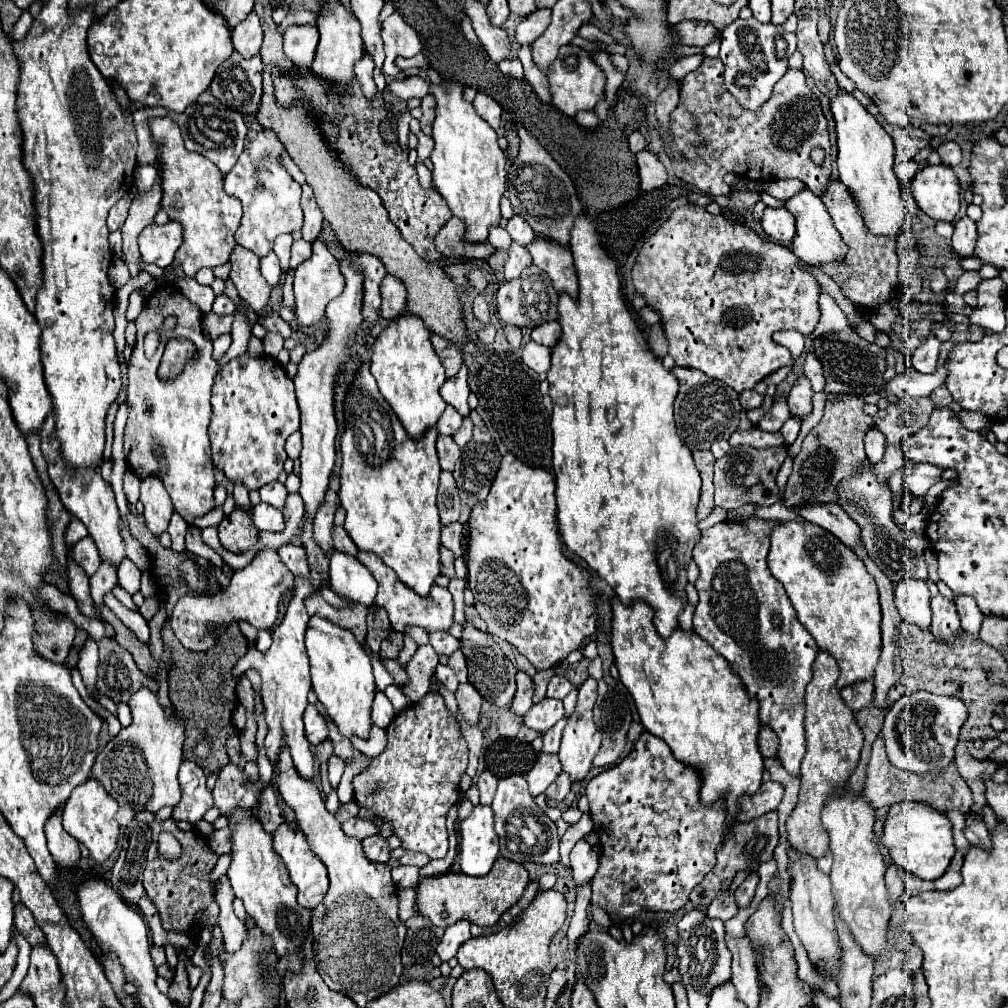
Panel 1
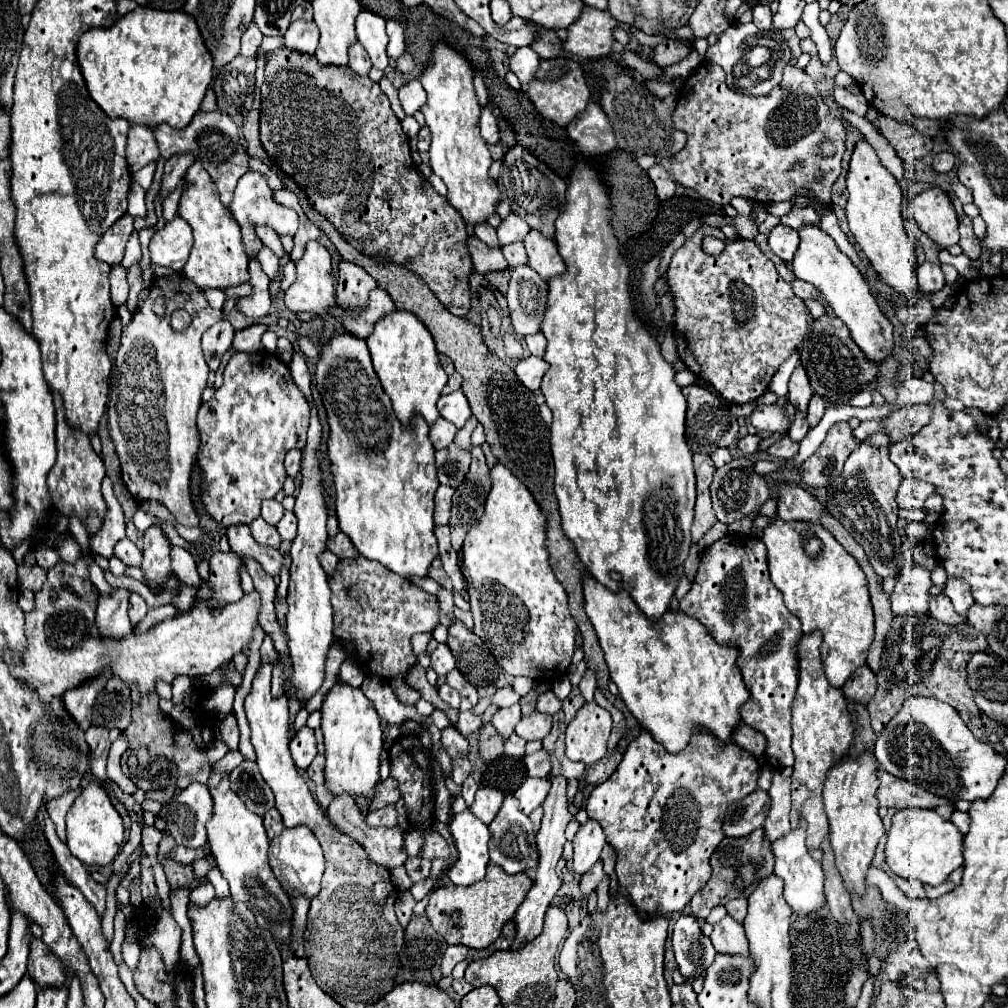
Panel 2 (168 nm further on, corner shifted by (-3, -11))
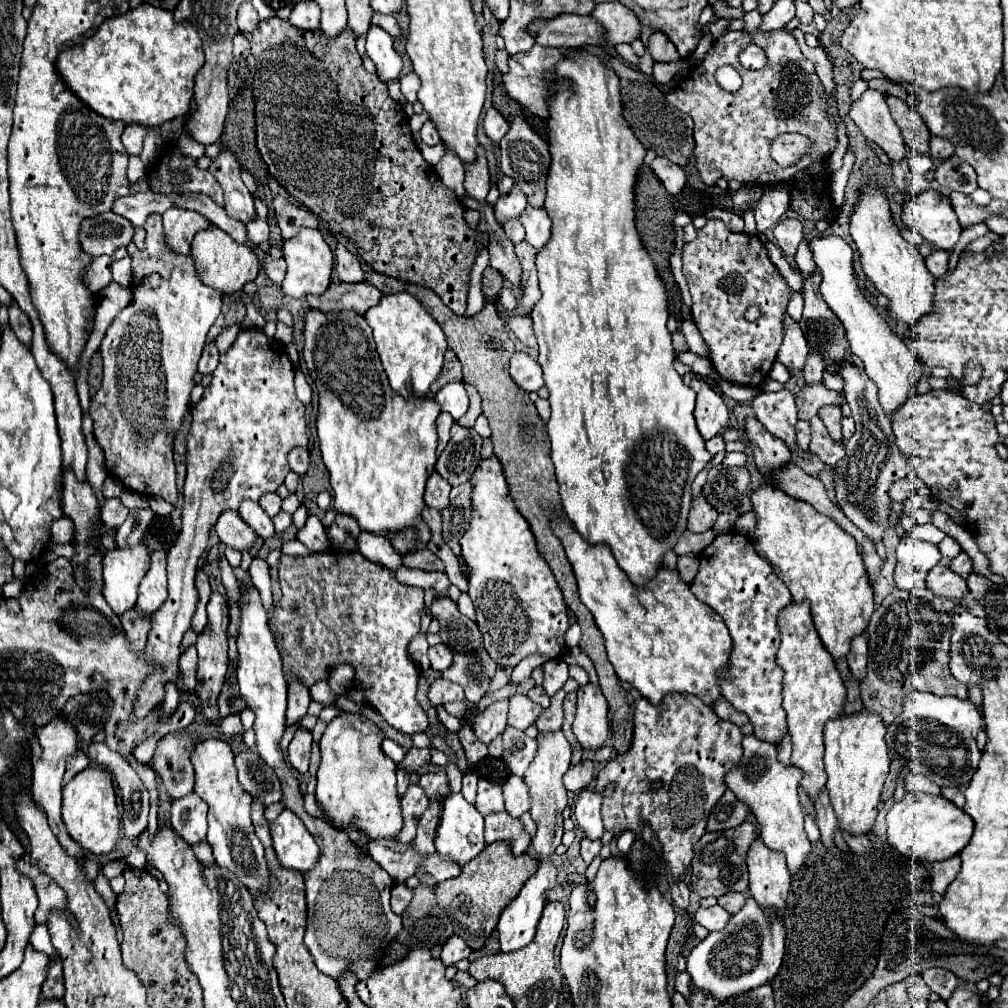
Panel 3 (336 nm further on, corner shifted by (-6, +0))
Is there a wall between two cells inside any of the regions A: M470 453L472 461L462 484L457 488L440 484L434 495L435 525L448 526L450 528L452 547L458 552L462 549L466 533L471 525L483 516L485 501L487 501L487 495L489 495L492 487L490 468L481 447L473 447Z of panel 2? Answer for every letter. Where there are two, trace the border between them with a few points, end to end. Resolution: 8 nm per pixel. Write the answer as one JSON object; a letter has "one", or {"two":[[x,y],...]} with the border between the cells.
{"A":{"two":[[454,488],[451,496],[448,525]]}}

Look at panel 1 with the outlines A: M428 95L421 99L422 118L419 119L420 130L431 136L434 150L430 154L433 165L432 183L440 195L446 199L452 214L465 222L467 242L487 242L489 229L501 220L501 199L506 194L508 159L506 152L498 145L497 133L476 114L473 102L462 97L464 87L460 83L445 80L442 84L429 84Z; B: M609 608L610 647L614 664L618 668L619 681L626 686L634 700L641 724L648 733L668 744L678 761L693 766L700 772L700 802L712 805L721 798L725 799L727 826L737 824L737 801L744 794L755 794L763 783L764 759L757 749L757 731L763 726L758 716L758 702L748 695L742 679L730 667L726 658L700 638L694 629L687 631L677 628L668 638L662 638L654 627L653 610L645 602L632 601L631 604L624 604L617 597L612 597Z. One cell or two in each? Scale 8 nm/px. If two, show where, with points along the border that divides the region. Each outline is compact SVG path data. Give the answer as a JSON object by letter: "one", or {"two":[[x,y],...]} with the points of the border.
{"A":{"two":[[428,95],[432,97],[434,102],[434,119],[431,135]]},"B":"one"}

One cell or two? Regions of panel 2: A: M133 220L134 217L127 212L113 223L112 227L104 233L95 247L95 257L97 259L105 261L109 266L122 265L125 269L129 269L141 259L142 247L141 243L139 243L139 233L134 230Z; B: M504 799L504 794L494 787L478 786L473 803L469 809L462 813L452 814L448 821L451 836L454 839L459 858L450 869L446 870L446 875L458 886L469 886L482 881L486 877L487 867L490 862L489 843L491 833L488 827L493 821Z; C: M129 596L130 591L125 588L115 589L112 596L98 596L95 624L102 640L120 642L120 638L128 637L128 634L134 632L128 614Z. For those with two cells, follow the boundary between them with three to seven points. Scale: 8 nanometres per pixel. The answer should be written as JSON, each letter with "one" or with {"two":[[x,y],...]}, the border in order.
{"A":{"two":[[134,230],[125,243],[120,264]]},"B":{"two":[[468,809],[478,817],[487,826]]},"C":"one"}

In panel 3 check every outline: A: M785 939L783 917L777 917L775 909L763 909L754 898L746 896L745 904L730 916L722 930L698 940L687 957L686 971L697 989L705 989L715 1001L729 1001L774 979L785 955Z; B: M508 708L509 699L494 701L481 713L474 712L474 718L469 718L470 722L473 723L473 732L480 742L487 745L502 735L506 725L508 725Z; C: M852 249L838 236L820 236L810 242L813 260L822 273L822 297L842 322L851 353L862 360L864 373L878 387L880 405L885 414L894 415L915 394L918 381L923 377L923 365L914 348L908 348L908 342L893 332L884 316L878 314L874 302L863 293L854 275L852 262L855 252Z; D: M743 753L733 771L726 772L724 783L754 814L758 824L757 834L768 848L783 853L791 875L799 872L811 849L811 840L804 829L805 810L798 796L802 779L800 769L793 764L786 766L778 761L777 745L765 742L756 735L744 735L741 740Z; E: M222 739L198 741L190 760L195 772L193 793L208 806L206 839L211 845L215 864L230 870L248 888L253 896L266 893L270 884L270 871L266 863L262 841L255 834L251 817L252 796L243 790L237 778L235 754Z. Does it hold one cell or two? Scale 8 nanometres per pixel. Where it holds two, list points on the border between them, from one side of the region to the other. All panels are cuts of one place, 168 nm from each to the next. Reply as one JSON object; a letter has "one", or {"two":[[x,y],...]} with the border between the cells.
{"A":"one","B":"one","C":"one","D":"one","E":"one"}

